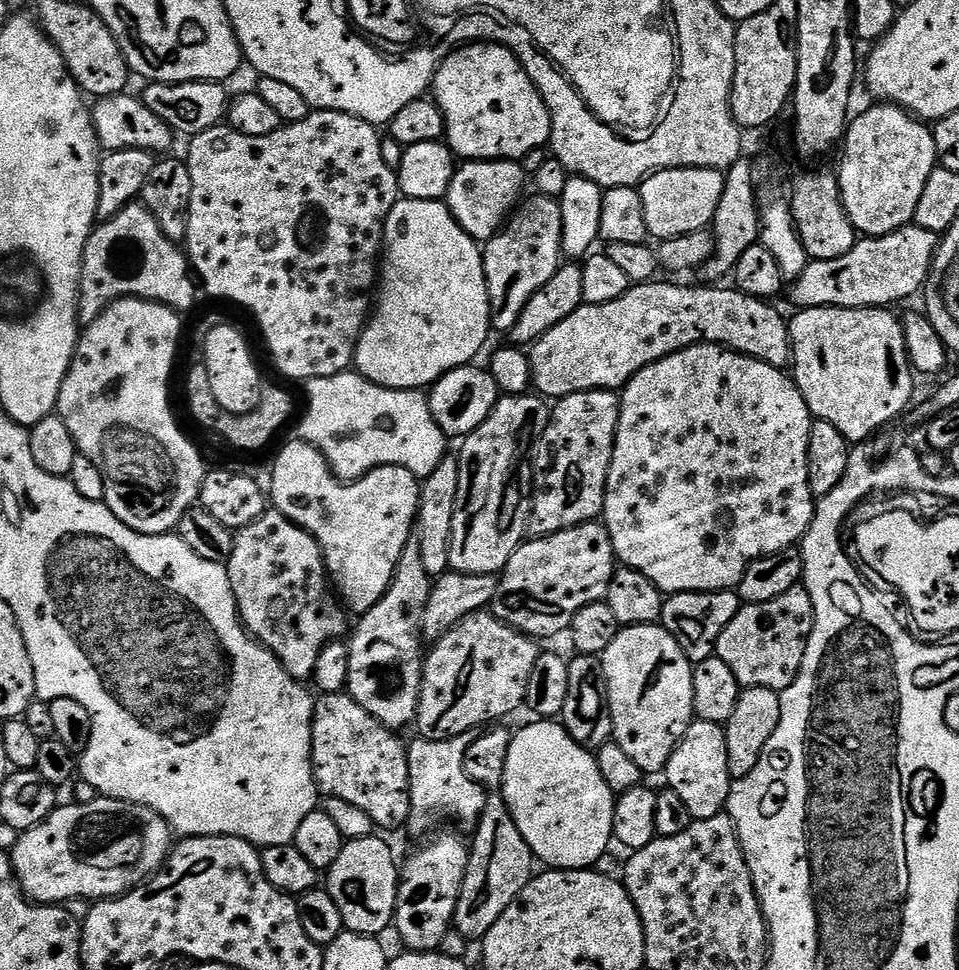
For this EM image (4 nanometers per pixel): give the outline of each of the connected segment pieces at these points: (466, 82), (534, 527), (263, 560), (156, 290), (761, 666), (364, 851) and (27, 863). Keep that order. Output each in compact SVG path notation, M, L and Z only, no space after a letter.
M473 42L453 50L438 66L430 96L444 115L446 143L461 161L520 162L530 150L551 141L552 115L546 102L518 57L503 44Z
M599 388L593 392L575 392L559 397L555 404L551 409L546 430L536 441L536 450L532 457L535 488L532 513L528 516L528 532L533 537L553 536L555 532L564 532L567 528L601 519L604 495L608 489L612 451L616 445L616 427L620 421L620 398L612 390Z
M266 510L257 520L250 522L250 526L239 529L233 535L232 553L226 567L241 624L263 648L276 655L278 662L282 662L294 679L311 681L318 654L322 654L324 647L332 641L344 640L350 632L349 613L330 587L328 567L324 565L324 551L320 544L283 511Z
M142 202L127 204L113 220L97 223L86 242L78 320L81 325L93 324L115 300L157 300L175 312L187 314L196 304L198 280L185 249L175 240L168 240L158 226L154 214Z
M797 586L786 590L786 594L778 594L778 598L770 598L770 602L744 604L734 622L722 630L714 655L730 666L741 689L769 688L778 693L785 692L794 678L798 678L815 624L814 602L807 588Z
M373 834L367 836L366 838L358 838L357 840L347 841L342 846L342 854L338 854L338 858L334 858L334 862L326 870L326 876L328 876L328 881L326 881L326 887L330 898L334 898L335 904L338 906L338 910L342 914L342 922L344 923L345 929L354 934L362 934L363 936L375 936L377 938L383 937L383 932L393 927L394 921L396 919L396 895L400 889L400 881L402 879L401 869L398 867L398 860L396 864L396 856L392 853L392 848L384 840L379 840L379 835Z
M101 798L90 802L89 804L77 804L68 802L68 805L57 806L56 809L44 819L41 824L34 826L28 832L21 832L17 838L17 844L10 851L12 865L16 871L16 877L20 883L20 888L24 891L24 895L29 900L37 904L51 904L60 906L65 901L72 899L82 899L89 902L98 900L113 900L115 896L122 896L126 892L131 892L132 889L144 883L145 880L152 879L168 860L168 855L172 853L174 847L174 833L172 827L168 825L162 818L162 814L158 814L154 810L147 808L145 804L135 804L134 802L126 802L125 800L109 800Z

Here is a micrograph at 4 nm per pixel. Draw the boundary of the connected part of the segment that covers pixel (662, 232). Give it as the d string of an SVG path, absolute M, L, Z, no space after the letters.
M662 168L644 177L638 191L649 237L659 242L708 228L716 219L718 202L722 202L724 178L719 168Z

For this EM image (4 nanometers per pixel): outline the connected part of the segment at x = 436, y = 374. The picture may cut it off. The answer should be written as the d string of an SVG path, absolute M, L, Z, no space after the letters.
M401 198L390 210L388 220L384 224L384 247L382 249L382 267L378 272L378 295L374 300L374 311L364 325L364 332L356 347L354 368L359 375L365 376L370 382L381 384L383 388L407 388L424 390L436 383L450 370L471 365L472 360L484 348L488 340L492 322L492 307L488 301L488 283L484 277L484 257L479 243L472 239L462 225L455 220L444 200L410 200Z

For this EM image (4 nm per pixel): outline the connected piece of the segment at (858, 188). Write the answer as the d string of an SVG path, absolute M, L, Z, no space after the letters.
M883 102L873 103L873 108L865 110L861 116L853 115L851 117L848 131L844 134L842 141L842 149L844 148L844 157L840 160L840 168L838 167L838 179L840 182L840 197L844 203L846 214L850 218L850 222L856 228L857 233L861 237L885 236L899 228L907 228L913 223L918 210L918 198L922 198L922 190L926 190L926 182L930 182L930 174L938 166L936 158L936 147L934 146L934 138L932 137L932 128L925 121L915 117L911 112L907 112L905 108L899 108L897 104L885 104Z

